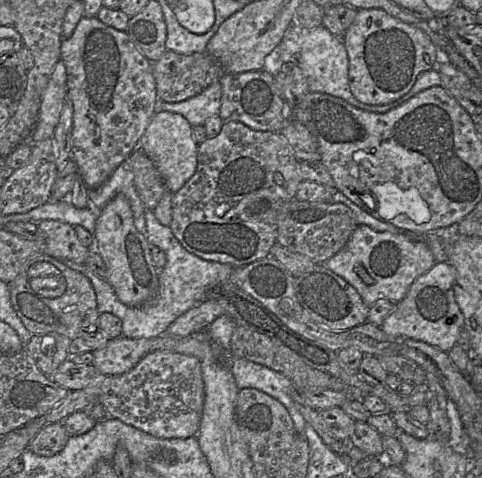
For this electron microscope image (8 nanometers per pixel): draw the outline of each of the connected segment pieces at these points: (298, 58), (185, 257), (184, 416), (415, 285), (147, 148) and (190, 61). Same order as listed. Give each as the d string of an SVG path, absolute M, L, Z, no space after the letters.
M293 22L287 29L281 43L265 58L262 70L274 76L284 63L293 63L304 72L311 92L332 95L359 109L373 113L386 113L404 104L419 92L441 84L438 71L432 69L422 72L409 92L396 101L382 105L361 102L354 97L349 87L349 60L342 37L331 34L323 25L317 28L305 28Z
M146 209L146 239L150 246L156 246L166 255L166 264L158 275L156 294L140 306L130 307L117 297L114 288L96 276L84 264L64 262L65 265L85 275L95 291L97 309L100 314L112 313L122 321L122 336L130 339L153 338L162 335L182 314L199 304L206 293L217 285L229 281L234 267L229 264L208 261L187 251L174 236L170 226L162 225L152 210Z
M155 351L145 355L128 372L107 376L95 366L79 365L68 358L50 378L71 391L87 387L100 389L97 403L103 405L109 417L138 428L156 438L189 438L198 433L202 417L205 389L201 362L194 356Z
M448 262L435 263L429 271L411 284L405 297L396 303L394 310L384 319L380 328L387 335L408 337L448 352L457 344L459 333L464 328L464 316L454 298L454 283L455 274L452 266Z
M168 111L155 114L138 147L152 160L165 182L167 191L172 194L182 188L195 173L198 145L193 138L192 126L180 114Z
M166 50L162 57L153 63L158 99L167 103L178 103L204 91L225 74L219 62L207 51L182 55Z

